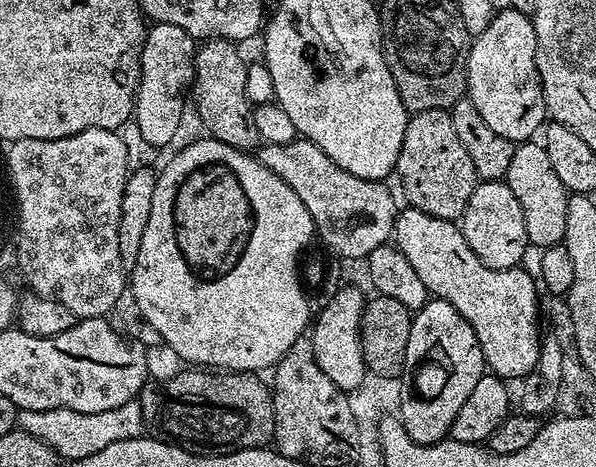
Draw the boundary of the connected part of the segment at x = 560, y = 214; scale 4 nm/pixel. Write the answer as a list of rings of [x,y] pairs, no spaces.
[[[522,142],[515,147],[512,163],[508,166],[505,183],[516,194],[520,210],[524,210],[524,230],[526,239],[535,249],[550,248],[561,244],[565,238],[569,195],[564,182],[560,182],[556,170],[552,170],[552,161],[548,159],[545,147],[538,142]]]

